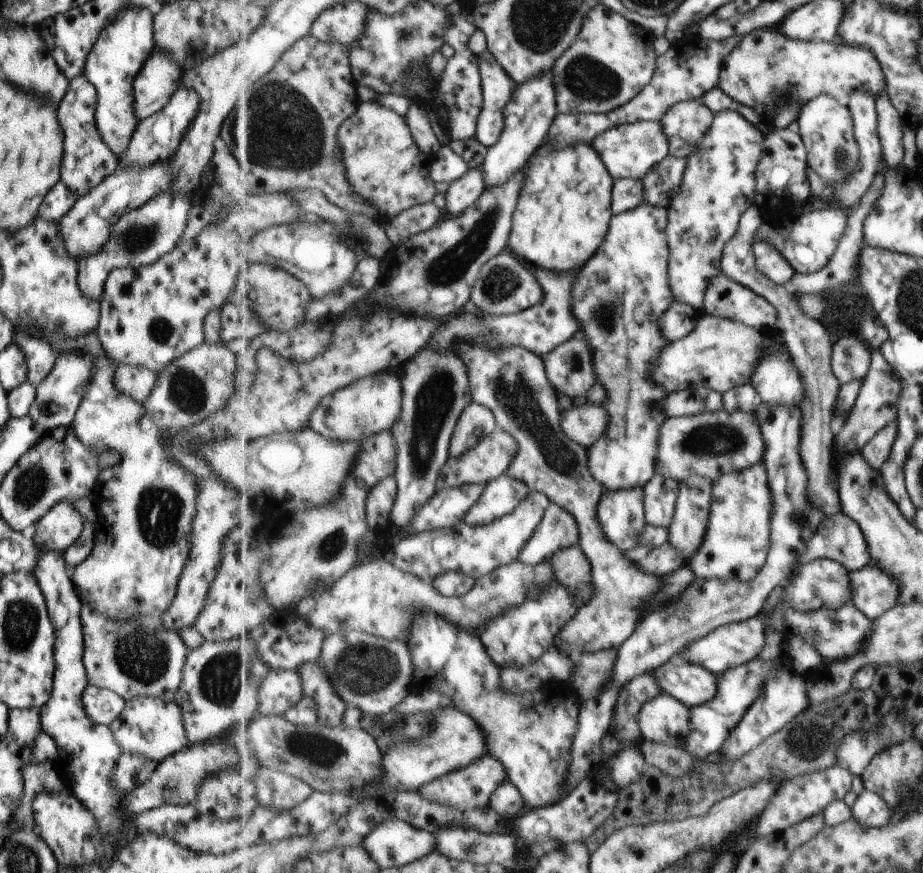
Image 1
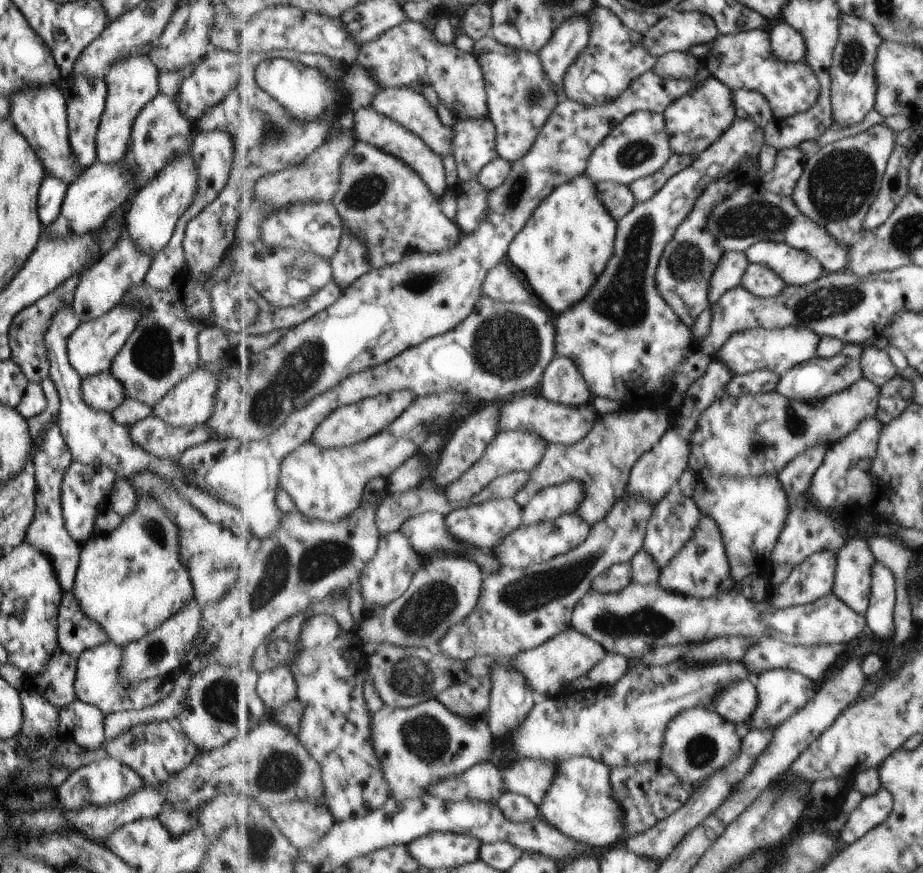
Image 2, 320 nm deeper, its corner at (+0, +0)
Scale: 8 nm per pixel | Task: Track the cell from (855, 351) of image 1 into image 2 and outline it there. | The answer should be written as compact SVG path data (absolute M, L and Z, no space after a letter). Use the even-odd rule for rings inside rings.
M869 344L864 347L862 367L864 377L875 381L875 384L880 387L899 375L899 368L893 364L889 354L875 344Z

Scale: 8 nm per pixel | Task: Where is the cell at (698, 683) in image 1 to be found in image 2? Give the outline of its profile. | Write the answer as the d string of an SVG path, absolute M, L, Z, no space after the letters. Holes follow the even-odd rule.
M747 680L724 687L718 694L713 708L744 733L748 730L759 703L755 681Z

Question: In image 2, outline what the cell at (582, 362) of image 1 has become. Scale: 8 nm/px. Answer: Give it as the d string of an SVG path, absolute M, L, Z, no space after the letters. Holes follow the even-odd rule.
M557 354L542 378L541 394L550 401L578 407L590 404L590 385L574 359Z

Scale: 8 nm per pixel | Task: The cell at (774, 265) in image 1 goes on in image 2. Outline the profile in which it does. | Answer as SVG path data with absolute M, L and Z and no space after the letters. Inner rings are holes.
M751 263L745 271L742 287L758 297L774 297L781 294L786 282L772 269Z

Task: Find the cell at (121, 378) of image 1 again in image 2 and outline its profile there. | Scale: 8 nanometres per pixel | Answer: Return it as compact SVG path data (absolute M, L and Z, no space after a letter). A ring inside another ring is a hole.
M109 372L81 379L80 395L91 410L107 413L125 398L121 384Z

